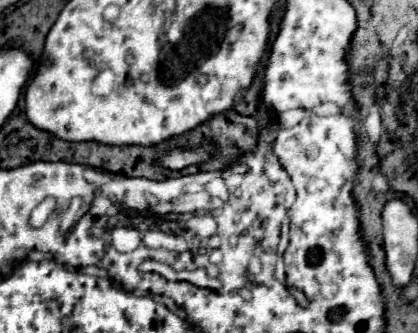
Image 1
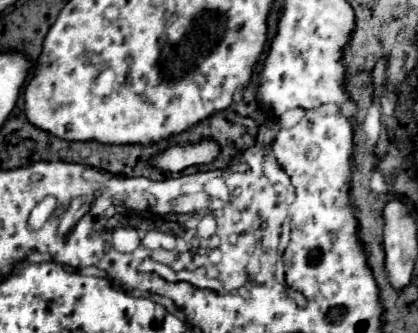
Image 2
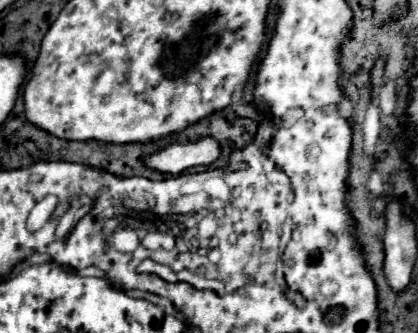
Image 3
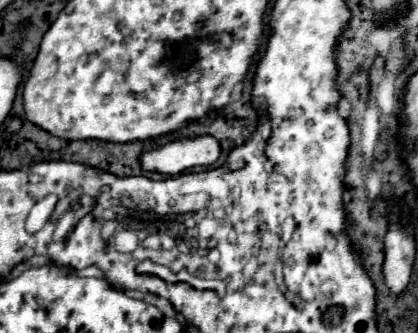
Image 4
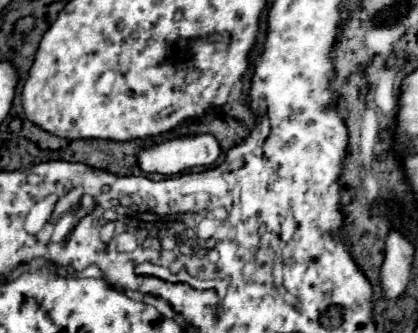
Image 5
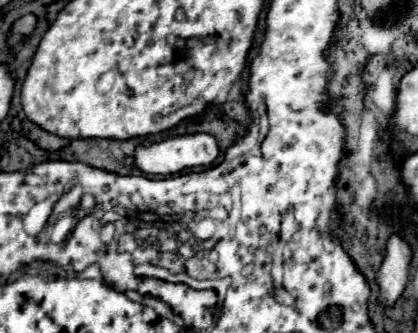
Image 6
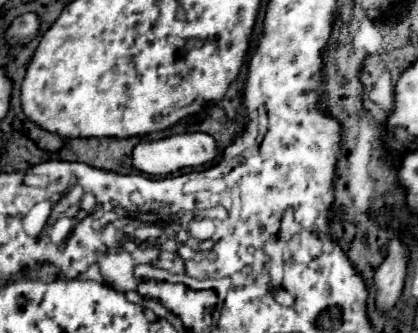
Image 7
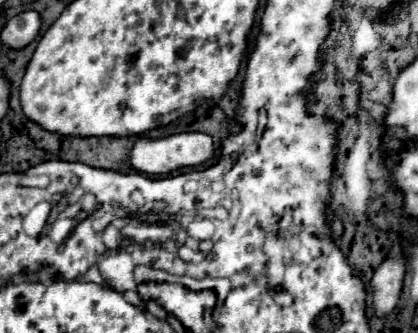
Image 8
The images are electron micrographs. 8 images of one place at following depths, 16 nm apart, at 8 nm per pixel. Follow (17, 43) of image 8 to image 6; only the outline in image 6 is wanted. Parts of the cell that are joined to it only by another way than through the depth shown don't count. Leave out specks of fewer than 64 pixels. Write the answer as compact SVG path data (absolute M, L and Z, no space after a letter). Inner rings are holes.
M28 14L28 16L22 16L22 18L18 18L14 22L12 34L16 34L16 36L28 36L28 34L32 34L34 28L36 28L36 18L32 14Z

